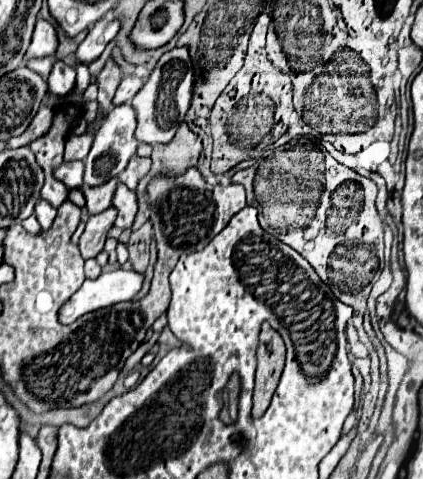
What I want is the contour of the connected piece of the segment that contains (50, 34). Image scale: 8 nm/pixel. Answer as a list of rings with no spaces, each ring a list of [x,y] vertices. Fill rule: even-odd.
[[[39,18],[35,32],[33,32],[31,46],[27,48],[27,54],[25,54],[25,60],[39,58],[39,56],[51,56],[51,54],[55,54],[57,44],[59,44],[59,40],[57,40],[55,26],[51,22]]]

